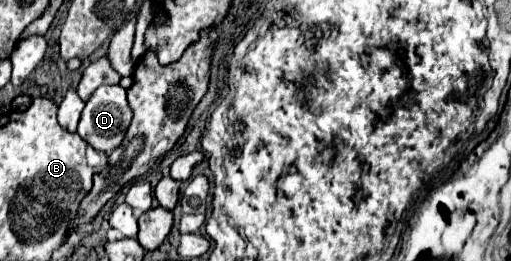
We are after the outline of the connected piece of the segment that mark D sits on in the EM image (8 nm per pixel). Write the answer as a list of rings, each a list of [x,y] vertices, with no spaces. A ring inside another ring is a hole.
[[[101,85],[87,101],[83,113],[81,113],[81,121],[77,127],[77,133],[97,151],[101,153],[111,153],[115,147],[121,145],[125,131],[131,123],[131,109],[127,105],[127,97],[125,97],[125,89],[121,85]]]

